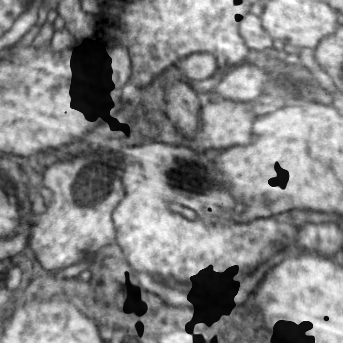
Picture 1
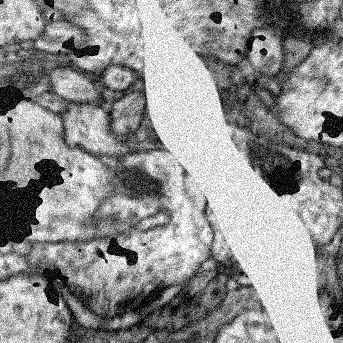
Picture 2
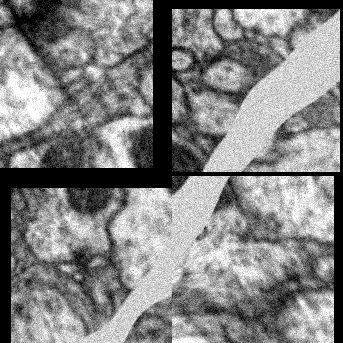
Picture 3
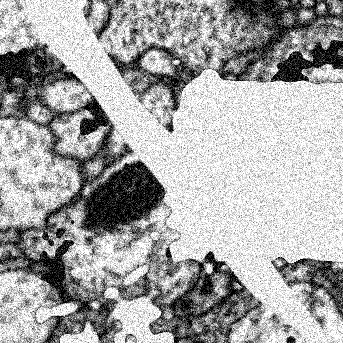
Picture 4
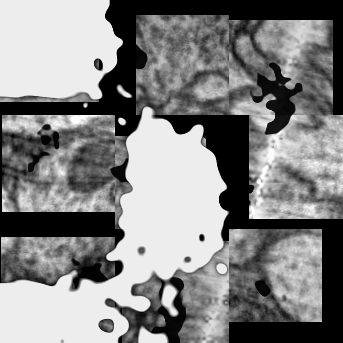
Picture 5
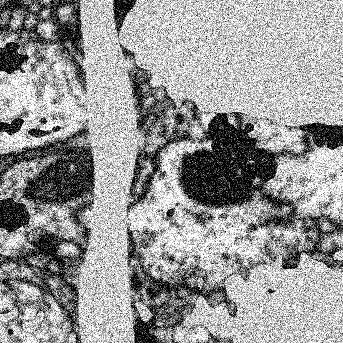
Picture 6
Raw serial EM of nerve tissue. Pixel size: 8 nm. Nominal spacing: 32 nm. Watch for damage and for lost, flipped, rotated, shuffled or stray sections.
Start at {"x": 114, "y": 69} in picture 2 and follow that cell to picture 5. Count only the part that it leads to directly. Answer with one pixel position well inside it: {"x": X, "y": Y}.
{"x": 209, "y": 88}

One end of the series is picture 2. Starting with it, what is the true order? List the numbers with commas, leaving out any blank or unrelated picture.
2, 1, 3, 6, 4, 5

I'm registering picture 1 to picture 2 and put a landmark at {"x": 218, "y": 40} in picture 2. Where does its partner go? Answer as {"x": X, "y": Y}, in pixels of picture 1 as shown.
{"x": 150, "y": 58}

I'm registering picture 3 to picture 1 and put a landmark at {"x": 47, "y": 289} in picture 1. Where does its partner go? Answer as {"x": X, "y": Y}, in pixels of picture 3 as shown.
{"x": 40, "y": 278}

